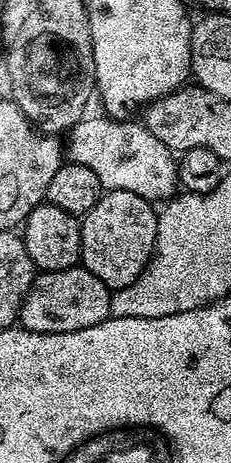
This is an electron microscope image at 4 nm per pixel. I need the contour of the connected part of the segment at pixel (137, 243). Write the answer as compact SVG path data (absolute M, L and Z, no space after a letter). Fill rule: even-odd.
M105 190L94 209L82 216L80 263L112 291L134 282L152 256L158 233L158 211L146 200L138 193Z

